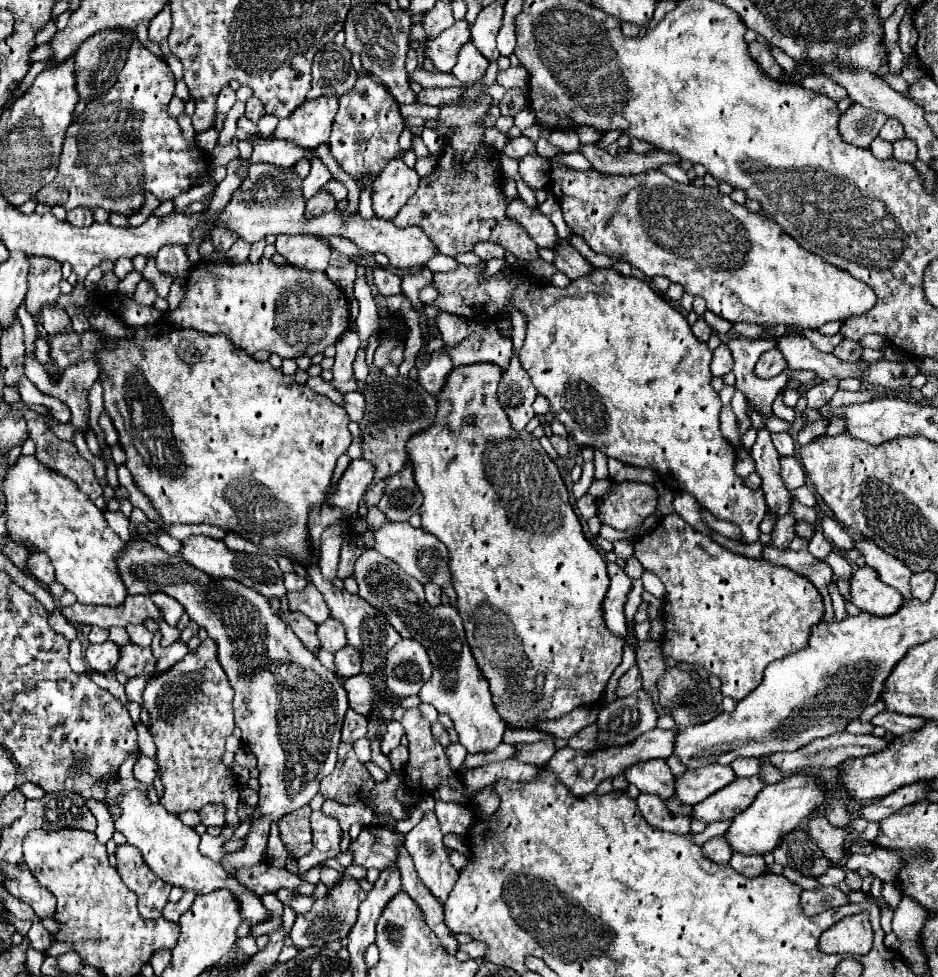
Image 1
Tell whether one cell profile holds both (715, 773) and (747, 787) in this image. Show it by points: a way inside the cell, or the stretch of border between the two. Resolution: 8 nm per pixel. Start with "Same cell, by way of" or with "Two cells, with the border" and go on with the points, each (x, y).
Two cells, with the border (691, 807), (695, 806), (698, 802), (703, 802), (712, 794), (719, 793), (720, 790), (732, 785), (732, 782), (735, 782), (737, 777)

